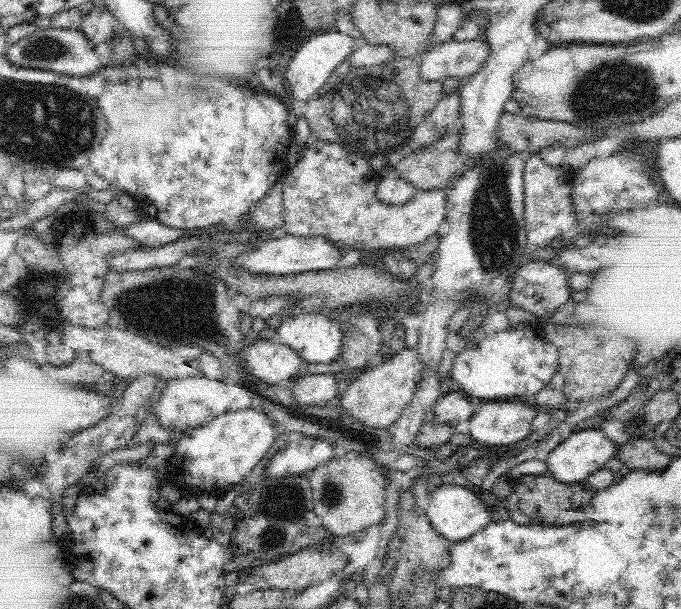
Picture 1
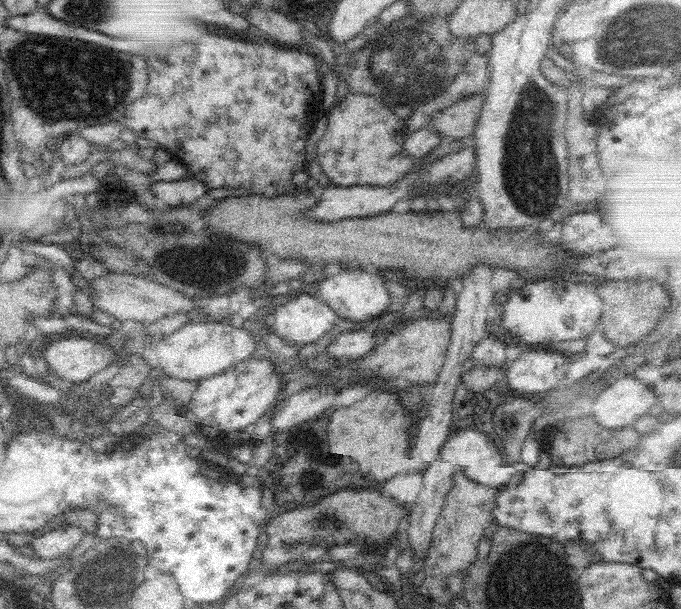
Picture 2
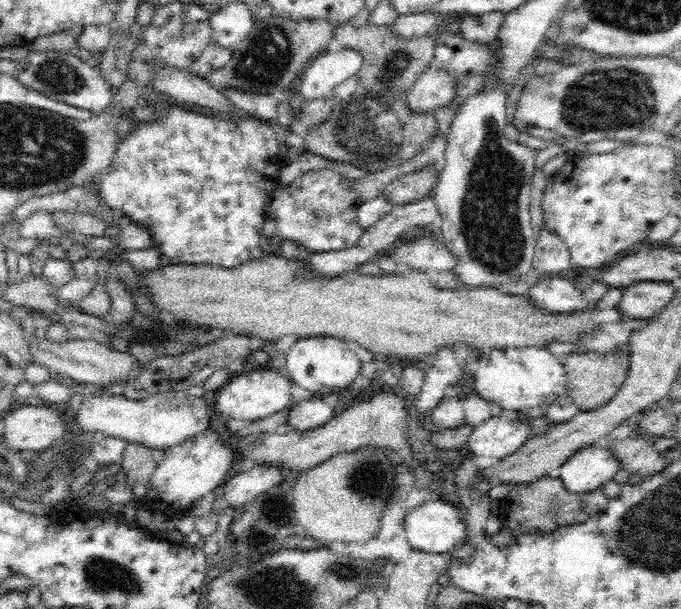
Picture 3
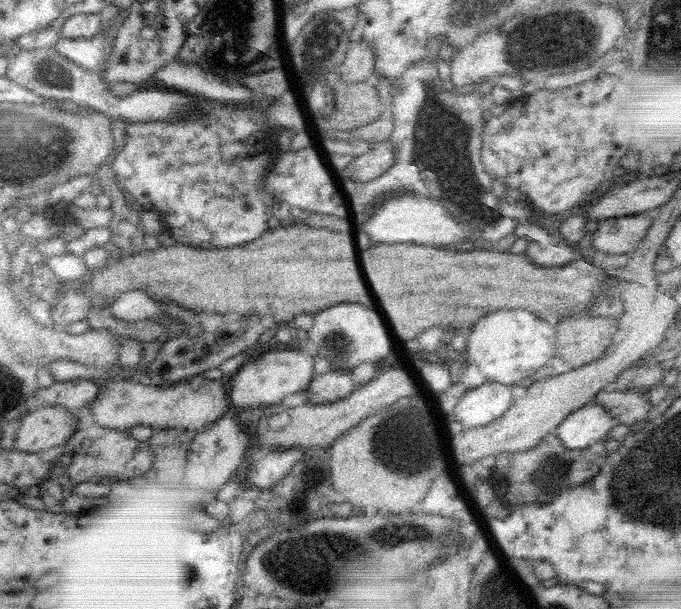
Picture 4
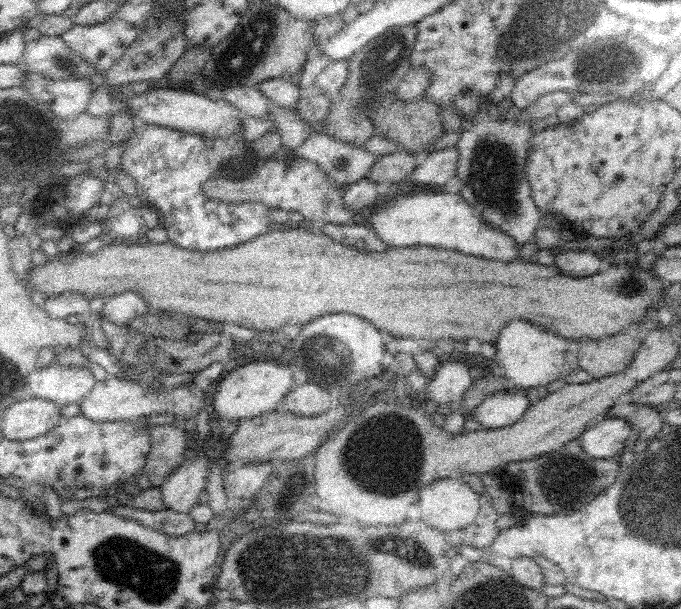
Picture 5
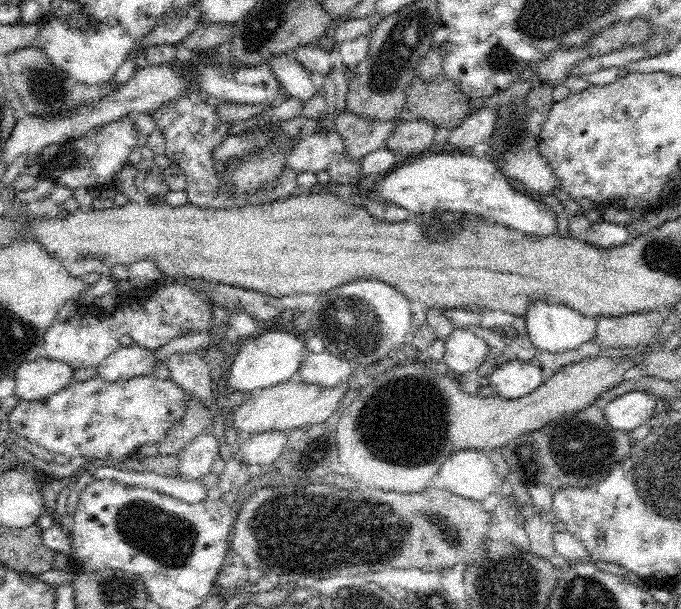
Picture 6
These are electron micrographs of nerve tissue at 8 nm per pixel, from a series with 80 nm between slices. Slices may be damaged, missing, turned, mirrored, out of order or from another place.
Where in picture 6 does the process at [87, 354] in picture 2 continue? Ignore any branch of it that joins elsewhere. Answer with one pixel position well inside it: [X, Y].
[36, 381]

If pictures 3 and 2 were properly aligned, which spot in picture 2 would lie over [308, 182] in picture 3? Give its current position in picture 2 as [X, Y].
[346, 117]

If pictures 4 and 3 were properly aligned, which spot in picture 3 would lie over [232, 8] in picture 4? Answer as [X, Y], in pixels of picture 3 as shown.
[266, 46]

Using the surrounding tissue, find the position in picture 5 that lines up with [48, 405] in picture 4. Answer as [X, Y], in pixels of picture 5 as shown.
[43, 393]

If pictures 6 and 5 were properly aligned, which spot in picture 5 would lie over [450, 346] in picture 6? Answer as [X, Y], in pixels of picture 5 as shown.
[428, 379]

